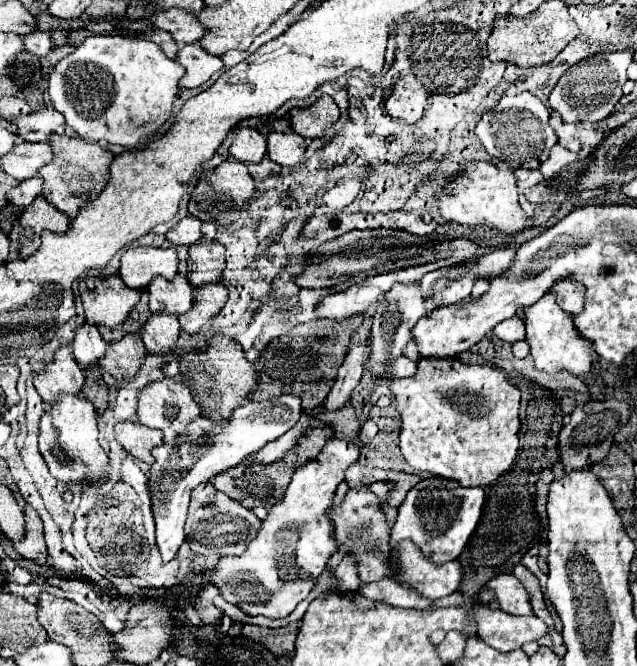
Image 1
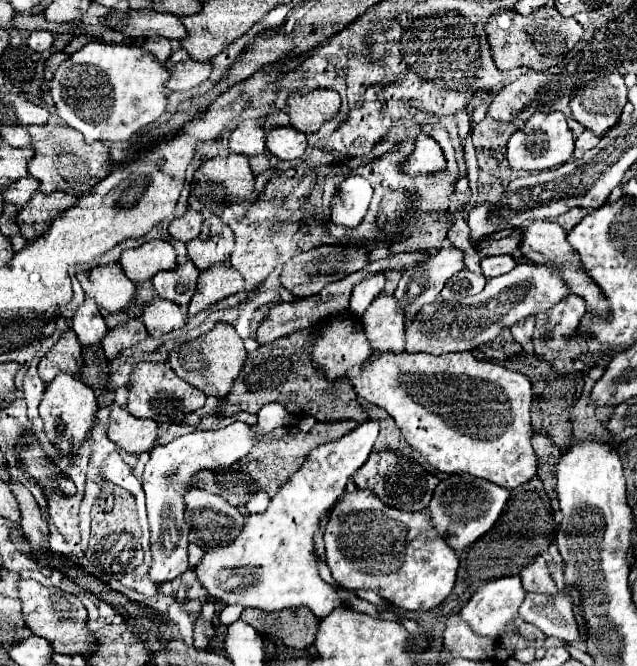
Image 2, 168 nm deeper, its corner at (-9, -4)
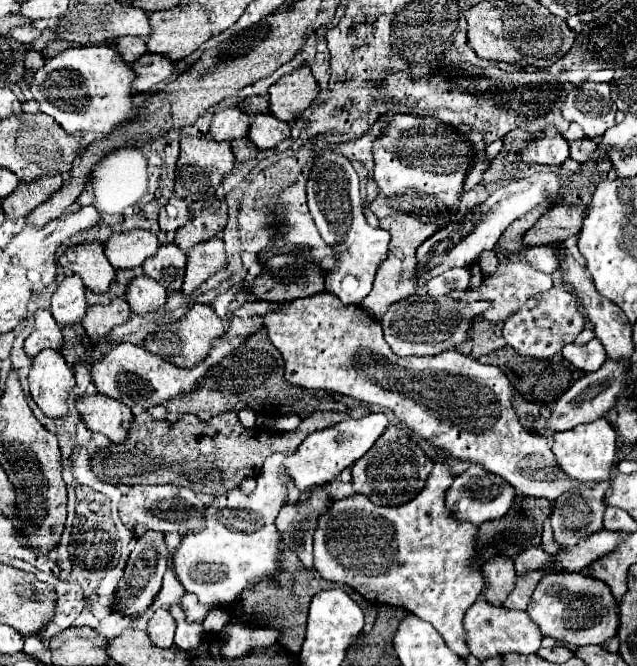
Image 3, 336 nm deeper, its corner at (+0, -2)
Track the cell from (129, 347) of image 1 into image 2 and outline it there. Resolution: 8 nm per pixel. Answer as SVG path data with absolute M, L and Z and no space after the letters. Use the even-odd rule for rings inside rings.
M130 319L124 325L108 329L108 333L102 337L102 349L108 359L114 359L124 349L134 347L138 341L142 341L146 337L148 337L148 333L146 333L142 319Z

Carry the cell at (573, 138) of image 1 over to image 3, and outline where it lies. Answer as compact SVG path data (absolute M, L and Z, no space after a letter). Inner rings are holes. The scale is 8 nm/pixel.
M587 137L577 139L577 141L571 143L571 159L583 163L585 159L589 159L589 155L591 155L595 149L597 149L597 143L595 143L593 139L587 139Z

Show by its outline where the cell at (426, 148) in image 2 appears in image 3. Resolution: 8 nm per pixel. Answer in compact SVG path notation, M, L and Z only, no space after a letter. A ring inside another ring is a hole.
M395 115L385 125L383 135L375 139L373 157L375 181L381 195L369 209L377 215L381 227L391 233L391 245L387 259L377 269L373 289L363 303L365 313L379 321L393 303L415 293L411 277L417 245L449 223L443 215L457 211L463 177L471 167L471 149L463 137L435 119Z

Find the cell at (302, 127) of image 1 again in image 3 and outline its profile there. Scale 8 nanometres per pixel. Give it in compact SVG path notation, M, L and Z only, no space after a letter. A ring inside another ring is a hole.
M305 65L295 73L283 75L273 85L273 89L269 91L269 107L277 119L291 123L317 99L317 95L319 85L311 69Z

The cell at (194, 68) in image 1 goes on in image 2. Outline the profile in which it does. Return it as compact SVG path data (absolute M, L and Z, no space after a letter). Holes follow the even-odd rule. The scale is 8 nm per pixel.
M184 49L172 51L172 55L170 55L170 59L166 59L164 67L170 71L170 79L166 81L166 87L170 91L188 91L192 87L198 87L212 73L212 65L208 61L206 63L194 61L188 57L188 53Z

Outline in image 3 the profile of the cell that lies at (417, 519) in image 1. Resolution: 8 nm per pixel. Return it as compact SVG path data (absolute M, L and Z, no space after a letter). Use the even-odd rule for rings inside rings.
M471 465L461 475L455 475L451 487L445 493L445 507L453 513L457 521L479 527L485 521L501 519L509 511L513 499L515 491L511 485L505 485L505 481L499 481L499 477L493 477L491 473L485 473L485 469L477 469L477 465Z

